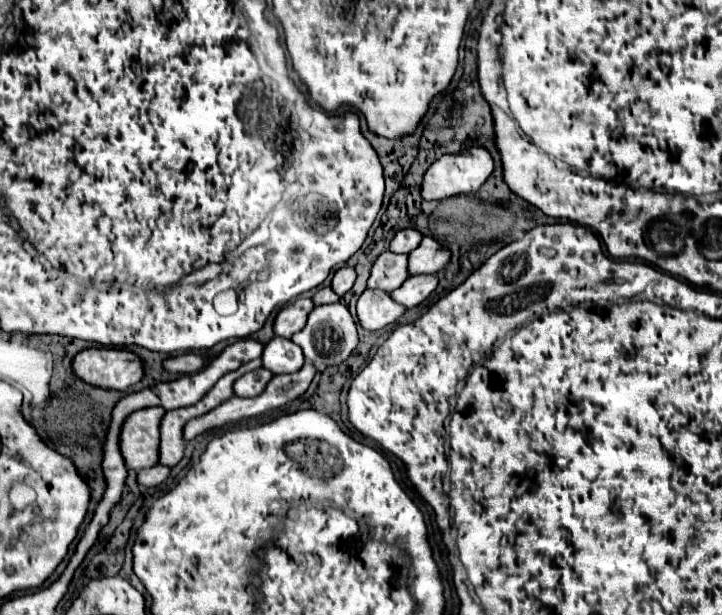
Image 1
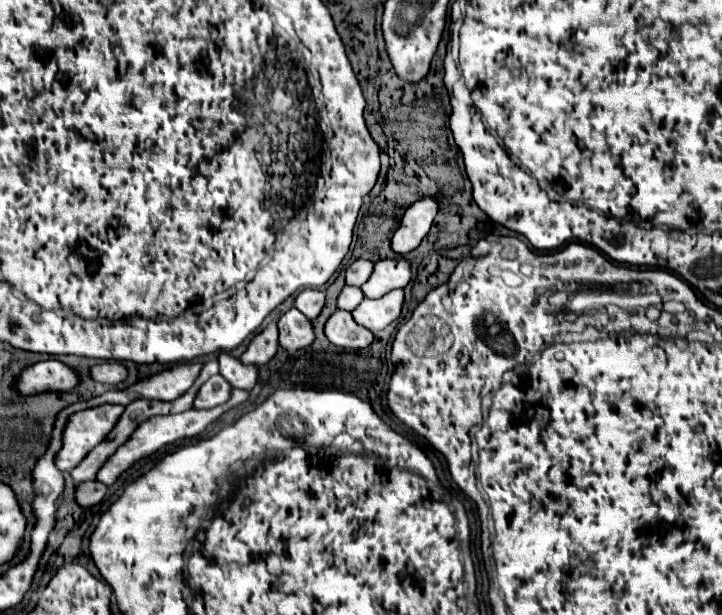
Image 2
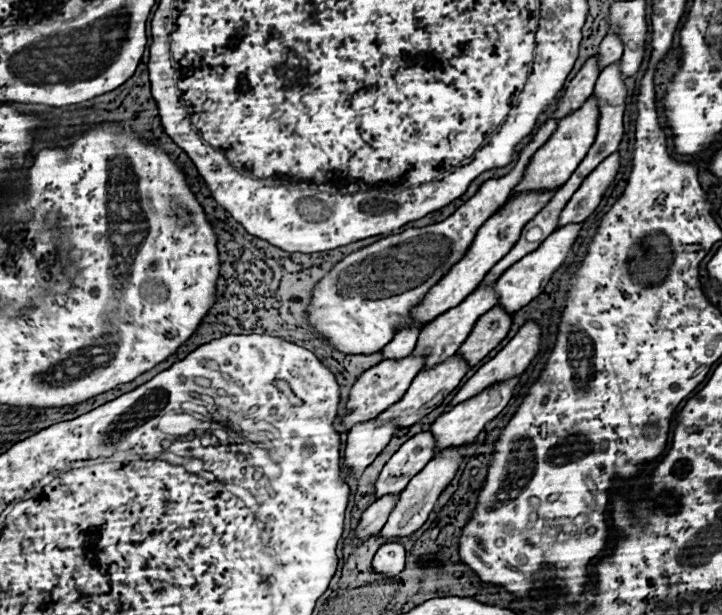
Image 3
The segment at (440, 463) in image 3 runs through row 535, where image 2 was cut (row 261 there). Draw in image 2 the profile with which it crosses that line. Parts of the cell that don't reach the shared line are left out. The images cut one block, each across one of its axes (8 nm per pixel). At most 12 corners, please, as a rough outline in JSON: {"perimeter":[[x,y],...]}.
{"perimeter":[[386,258],[362,292],[382,298],[390,290],[406,288],[412,264],[406,258]]}

